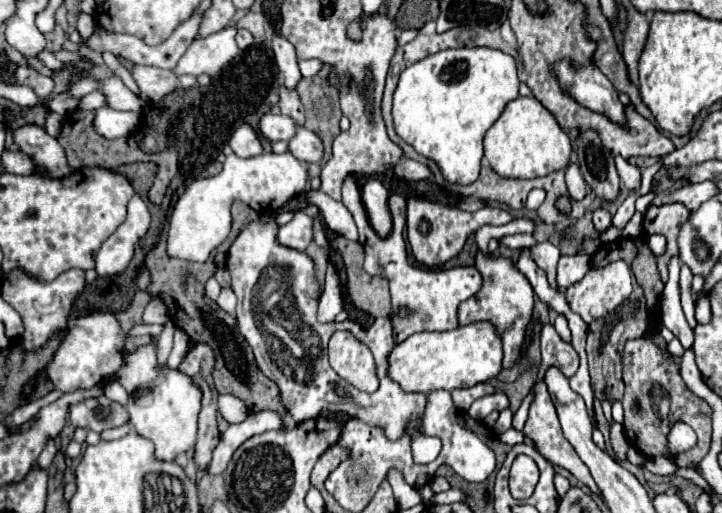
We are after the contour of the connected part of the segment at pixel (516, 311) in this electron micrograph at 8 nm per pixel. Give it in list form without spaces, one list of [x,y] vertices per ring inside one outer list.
[[[477,252],[476,268],[480,270],[484,284],[480,292],[458,308],[460,324],[474,324],[474,322],[490,322],[496,332],[500,332],[504,344],[504,368],[512,368],[520,360],[520,344],[524,344],[524,332],[532,320],[532,306],[534,306],[534,290],[530,282],[516,270],[514,262],[508,258],[490,258]]]

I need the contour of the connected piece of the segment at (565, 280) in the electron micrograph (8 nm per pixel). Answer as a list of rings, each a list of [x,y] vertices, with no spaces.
[[[560,256],[558,260],[558,286],[568,288],[574,282],[582,280],[584,274],[590,270],[590,256]]]

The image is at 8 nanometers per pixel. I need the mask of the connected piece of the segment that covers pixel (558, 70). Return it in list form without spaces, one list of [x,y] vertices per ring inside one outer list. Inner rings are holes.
[[[562,60],[554,64],[554,74],[576,102],[594,112],[606,114],[618,124],[624,122],[624,104],[618,100],[614,84],[594,64],[574,70],[568,60]]]

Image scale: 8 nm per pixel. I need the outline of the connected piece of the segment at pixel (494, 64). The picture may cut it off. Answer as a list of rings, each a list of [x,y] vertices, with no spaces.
[[[448,48],[408,66],[394,92],[396,134],[432,158],[448,182],[472,184],[480,172],[482,138],[504,106],[518,98],[516,62],[496,48]]]

